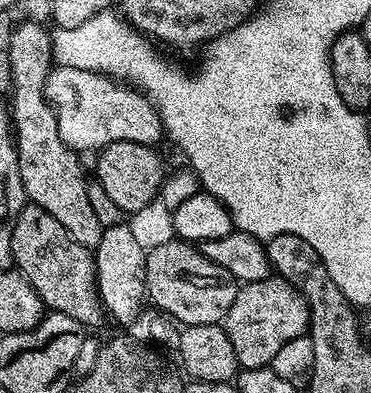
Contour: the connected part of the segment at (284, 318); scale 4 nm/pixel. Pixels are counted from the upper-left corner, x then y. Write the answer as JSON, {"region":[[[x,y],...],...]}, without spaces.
{"region":[[[271,277],[239,286],[224,326],[228,341],[232,341],[239,368],[268,367],[283,345],[309,332],[310,310],[304,296],[287,279]]]}

